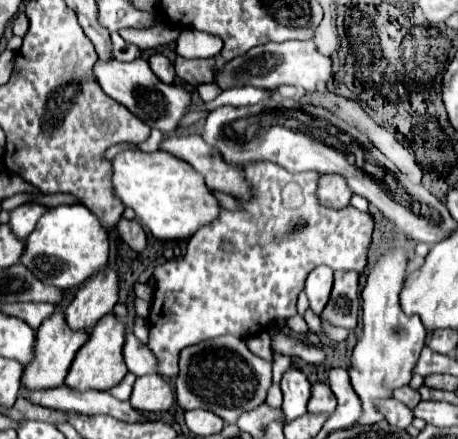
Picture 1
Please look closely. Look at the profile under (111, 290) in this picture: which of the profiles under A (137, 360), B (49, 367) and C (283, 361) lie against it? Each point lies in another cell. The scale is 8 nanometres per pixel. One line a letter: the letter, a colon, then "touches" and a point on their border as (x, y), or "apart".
A: apart
B: touches (69, 326)
C: apart

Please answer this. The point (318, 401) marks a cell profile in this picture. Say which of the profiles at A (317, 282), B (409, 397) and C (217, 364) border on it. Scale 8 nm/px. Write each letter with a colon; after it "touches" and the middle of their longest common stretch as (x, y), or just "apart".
A: apart
B: apart
C: apart

